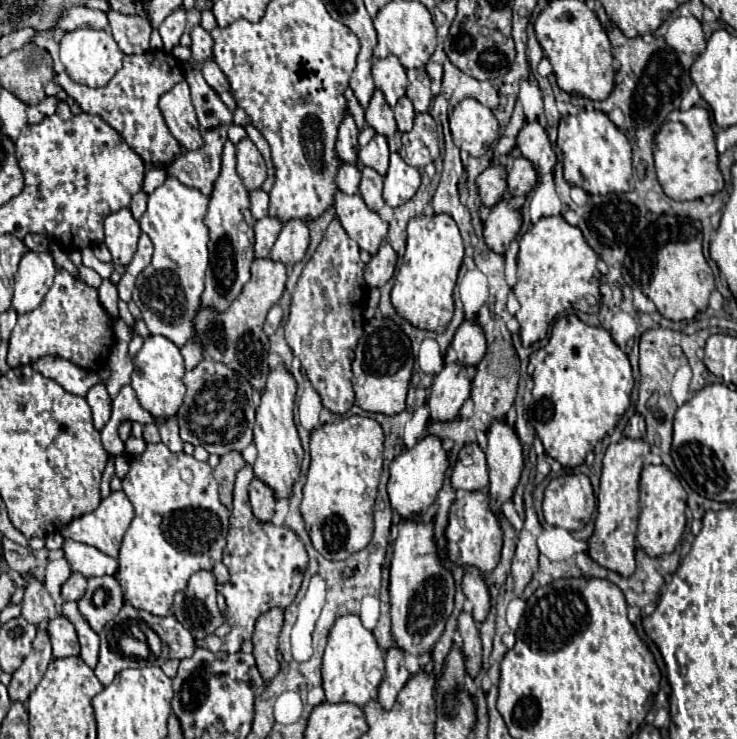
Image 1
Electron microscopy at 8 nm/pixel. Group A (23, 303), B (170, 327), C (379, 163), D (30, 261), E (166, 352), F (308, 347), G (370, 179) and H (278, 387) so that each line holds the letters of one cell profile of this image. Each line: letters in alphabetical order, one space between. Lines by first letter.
A D
B
C
E
F
G
H

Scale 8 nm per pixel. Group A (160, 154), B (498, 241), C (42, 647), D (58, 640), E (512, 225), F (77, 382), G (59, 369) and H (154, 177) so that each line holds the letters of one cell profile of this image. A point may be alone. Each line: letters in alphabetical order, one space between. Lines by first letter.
A
B E
C
D
F G
H

